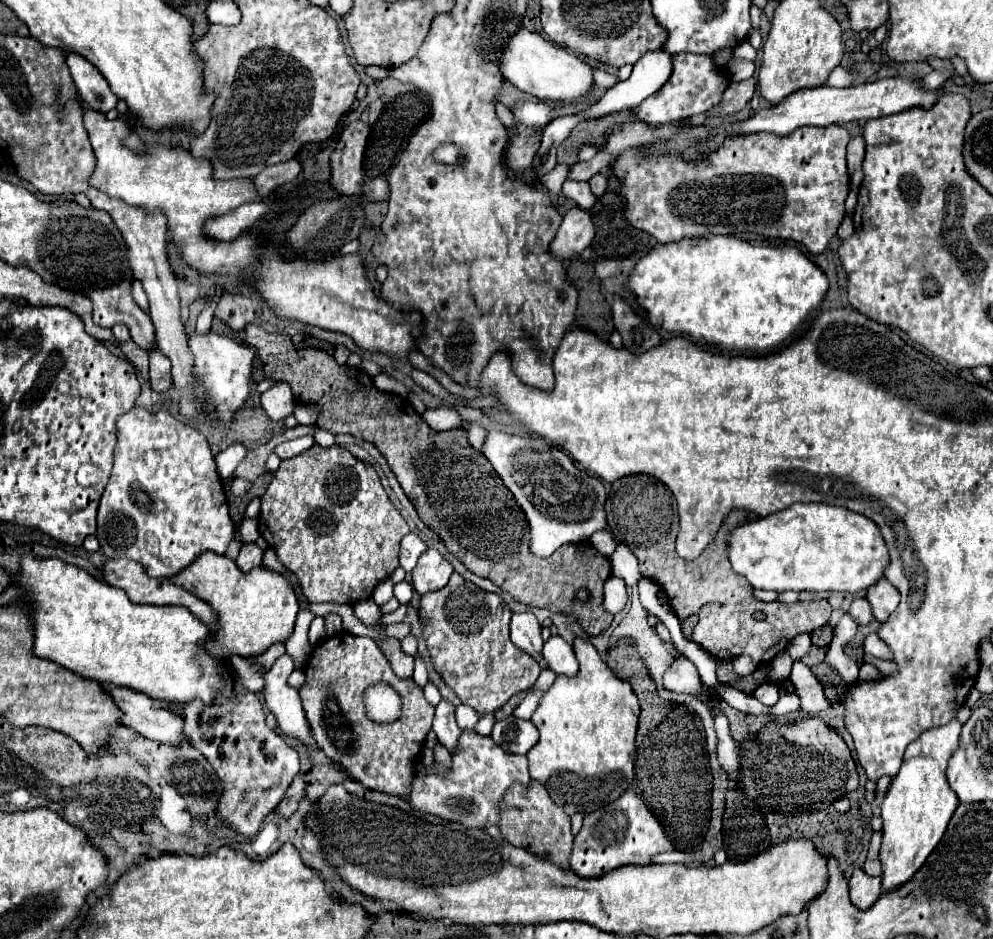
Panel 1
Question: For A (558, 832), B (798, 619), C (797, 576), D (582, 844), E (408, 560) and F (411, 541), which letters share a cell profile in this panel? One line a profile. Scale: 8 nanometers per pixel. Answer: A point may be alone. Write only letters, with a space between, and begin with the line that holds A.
A
B
C
D
E F

